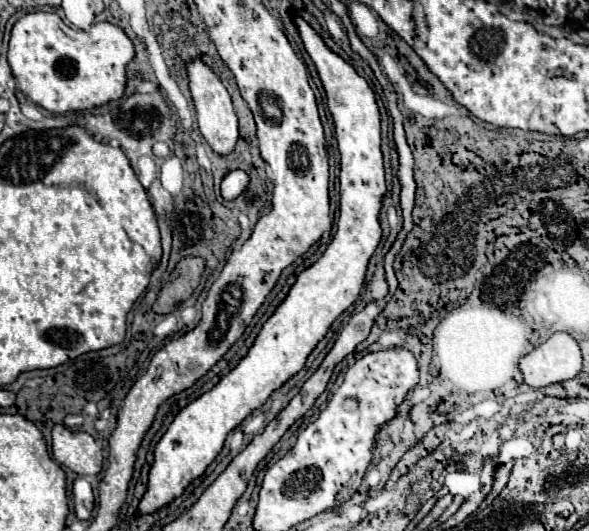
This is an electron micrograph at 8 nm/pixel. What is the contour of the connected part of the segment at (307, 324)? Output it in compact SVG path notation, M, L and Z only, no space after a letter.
M296 17L296 25L326 89L328 109L334 119L336 139L342 155L338 231L324 255L298 275L288 297L264 323L248 355L236 365L236 369L222 377L212 391L192 401L176 415L156 445L148 491L138 507L140 515L158 511L174 497L182 495L186 485L200 477L216 459L226 435L254 409L264 405L272 391L282 387L304 367L308 355L318 345L318 341L324 339L330 325L358 299L364 285L368 261L382 239L380 209L382 197L386 195L386 179L380 149L380 111L374 93L368 83L352 69L352 65L332 53L324 45L322 37L302 17Z

